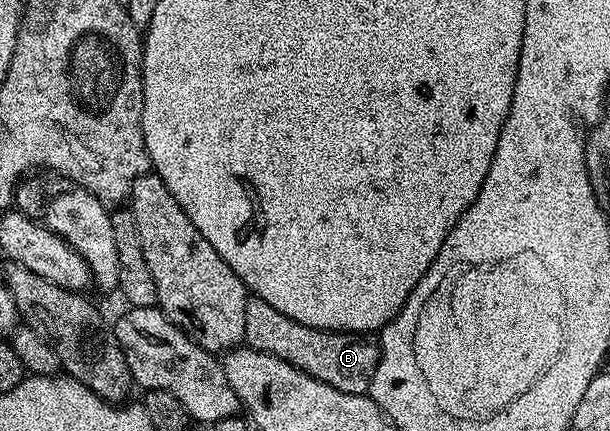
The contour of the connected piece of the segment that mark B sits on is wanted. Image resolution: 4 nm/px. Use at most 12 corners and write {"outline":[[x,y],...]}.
{"outline":[[251,296],[246,347],[358,396],[370,393],[379,341],[326,332]]}

